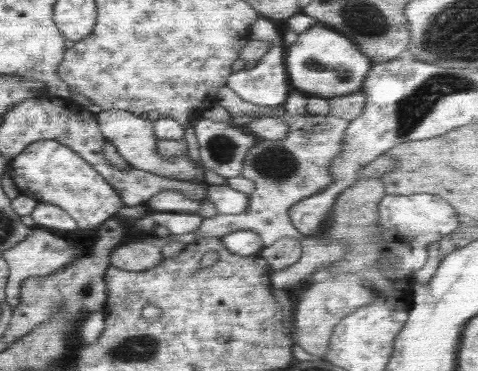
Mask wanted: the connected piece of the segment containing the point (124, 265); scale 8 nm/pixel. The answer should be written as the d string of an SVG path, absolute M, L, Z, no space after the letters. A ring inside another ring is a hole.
M133 242L122 244L111 252L109 265L131 272L144 272L157 266L162 258L162 248L158 242Z

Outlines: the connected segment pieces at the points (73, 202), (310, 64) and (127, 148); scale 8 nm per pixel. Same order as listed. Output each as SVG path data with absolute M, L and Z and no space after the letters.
M39 140L26 146L22 152L18 153L18 156L9 161L9 170L9 175L20 195L30 196L39 203L59 206L76 222L78 230L86 230L86 232L94 230L95 232L100 224L109 220L123 206L114 188L100 176L99 172L96 172L77 152L60 144L57 140Z
M323 24L298 33L298 38L289 45L288 54L284 58L290 87L324 99L361 91L362 84L373 66L371 61L370 57L362 54L346 36Z
M96 110L96 119L99 129L106 141L113 143L118 154L134 168L140 168L156 176L164 176L182 182L203 183L205 180L204 168L191 158L180 160L178 158L162 157L158 153L157 136L154 134L154 124L151 120L144 120L132 112L124 110Z

